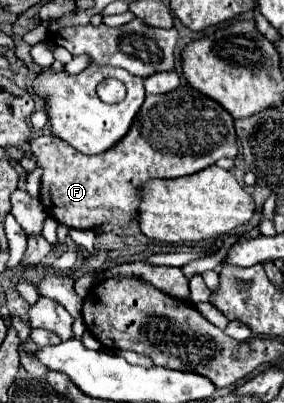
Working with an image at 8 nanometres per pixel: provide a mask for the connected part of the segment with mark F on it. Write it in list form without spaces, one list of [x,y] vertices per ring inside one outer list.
[[[180,86],[178,90],[170,94],[152,96],[148,94],[142,110],[138,112],[138,118],[134,118],[134,126],[130,128],[130,134],[114,146],[114,150],[106,150],[106,154],[96,156],[84,156],[76,148],[70,148],[68,142],[56,138],[56,136],[38,136],[30,140],[30,150],[36,162],[42,166],[42,188],[40,188],[40,200],[60,224],[66,224],[70,228],[98,228],[98,226],[128,226],[132,220],[138,218],[140,208],[140,192],[142,184],[154,178],[180,178],[188,176],[190,172],[200,172],[206,166],[216,164],[224,156],[236,156],[236,132],[234,132],[234,120],[232,116],[212,98],[200,94],[198,90],[190,86]]]

